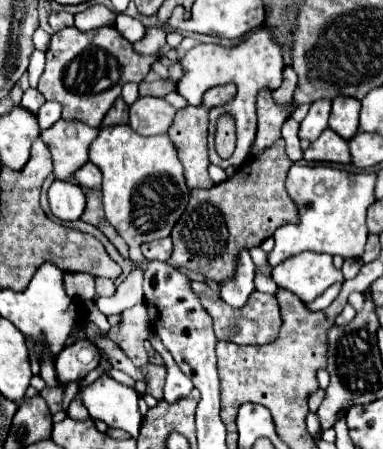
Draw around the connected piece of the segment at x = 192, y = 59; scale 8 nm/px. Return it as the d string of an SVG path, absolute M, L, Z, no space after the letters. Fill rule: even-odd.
M262 27L262 31L254 31L250 33L242 43L232 45L232 47L222 47L222 45L196 45L194 49L190 49L182 59L180 59L182 71L184 75L178 81L178 93L190 103L190 105L200 105L202 103L202 95L206 89L220 85L220 83L234 83L238 87L236 97L218 109L210 111L210 135L208 135L208 149L210 149L210 161L222 169L230 167L230 165L242 165L250 145L254 141L256 135L256 99L258 93L262 89L278 89L282 83L282 55L280 55L280 47L270 39L268 31ZM220 115L232 115L236 121L236 151L230 159L220 159L214 147L214 131L216 131L216 121Z

